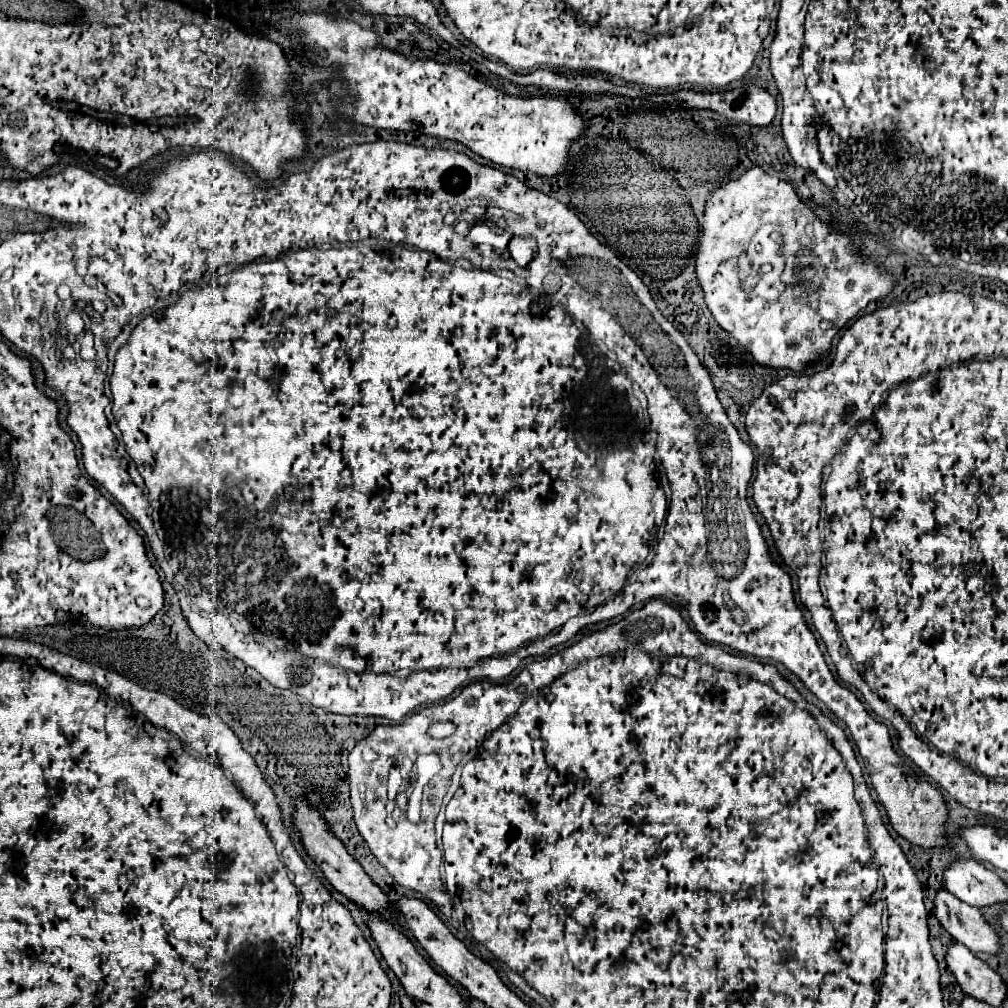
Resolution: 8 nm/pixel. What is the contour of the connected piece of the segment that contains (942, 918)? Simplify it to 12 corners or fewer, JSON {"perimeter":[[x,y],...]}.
{"perimeter":[[943,888],[935,916],[971,952],[997,952],[999,938],[979,908]]}

